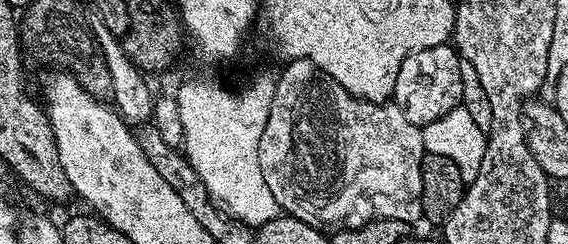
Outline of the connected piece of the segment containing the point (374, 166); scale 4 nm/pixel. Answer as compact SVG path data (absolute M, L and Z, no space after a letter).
M291 60L276 77L271 114L259 138L259 170L267 178L282 213L307 222L312 228L358 228L372 220L402 220L413 226L422 219L421 159L426 150L421 128L407 122L407 114L395 102L376 104L352 96L335 78L309 60Z

